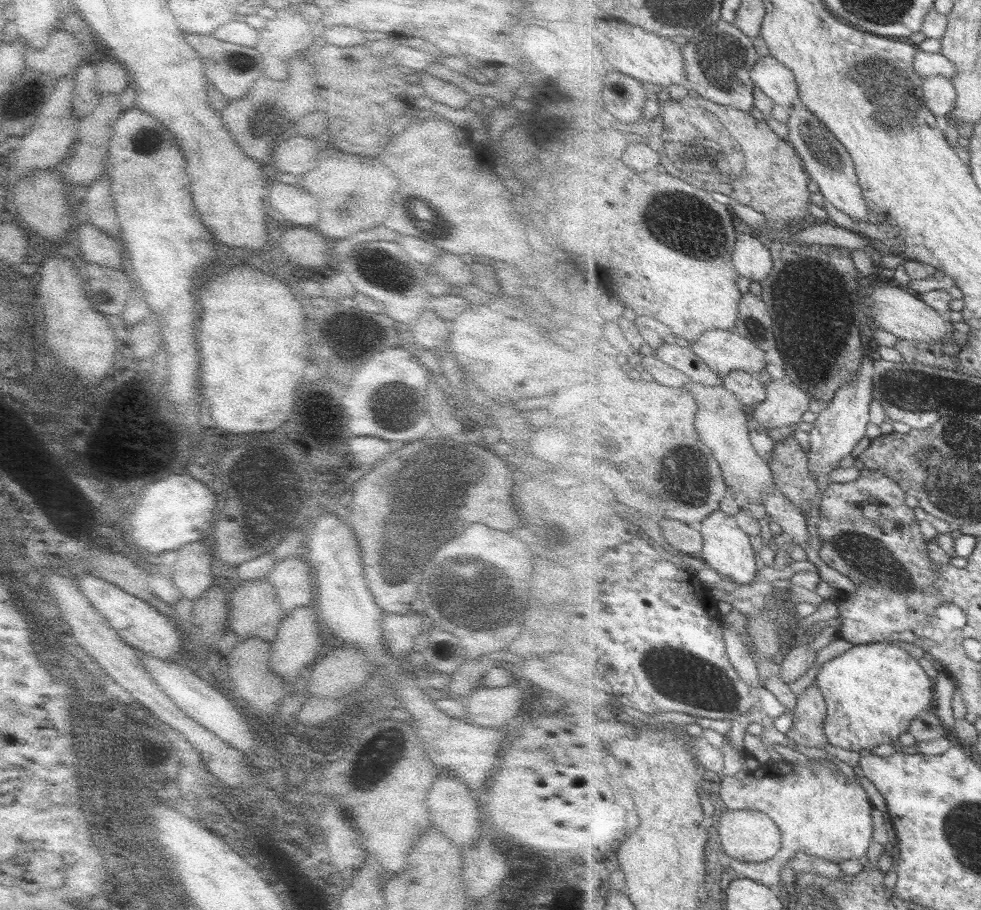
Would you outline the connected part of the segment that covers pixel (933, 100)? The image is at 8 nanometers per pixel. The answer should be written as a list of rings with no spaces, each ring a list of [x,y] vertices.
[[[936,75],[926,79],[922,98],[924,104],[944,120],[957,107],[959,92],[951,78]]]

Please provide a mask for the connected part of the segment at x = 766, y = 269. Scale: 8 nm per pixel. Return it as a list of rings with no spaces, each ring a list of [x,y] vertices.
[[[748,232],[739,235],[733,260],[739,273],[753,283],[768,280],[775,267],[770,242]]]

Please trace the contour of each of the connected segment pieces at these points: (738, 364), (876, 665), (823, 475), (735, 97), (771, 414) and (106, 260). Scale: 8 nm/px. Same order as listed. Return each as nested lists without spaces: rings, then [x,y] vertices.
[[[710,330],[694,342],[692,348],[723,378],[736,370],[757,374],[768,364],[766,351],[736,330]]]
[[[884,642],[854,645],[852,649],[819,667],[815,683],[822,690],[829,706],[825,733],[830,743],[846,750],[862,753],[882,744],[894,744],[904,732],[909,732],[916,718],[930,711],[936,701],[934,680],[922,668],[921,660],[910,656],[900,646]]]
[[[859,370],[853,380],[849,380],[836,395],[836,398],[826,404],[811,430],[812,450],[810,468],[818,480],[829,479],[834,470],[841,467],[842,461],[854,450],[858,444],[868,437],[868,426],[871,422],[871,402],[875,399],[876,370]]]
[[[722,18],[686,43],[683,52],[687,59],[690,86],[700,96],[747,113],[754,110],[757,86],[751,72],[761,57],[754,46],[754,38],[748,36],[739,25]]]
[[[782,379],[767,382],[767,399],[751,410],[752,418],[765,428],[797,428],[802,418],[810,410],[812,395],[796,383],[786,384]]]
[[[89,220],[80,228],[81,256],[88,263],[123,269],[124,243]]]

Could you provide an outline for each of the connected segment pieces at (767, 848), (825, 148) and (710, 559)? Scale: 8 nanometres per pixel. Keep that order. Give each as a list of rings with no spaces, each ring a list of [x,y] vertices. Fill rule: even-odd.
[[[726,810],[719,825],[722,848],[731,857],[746,863],[771,861],[783,850],[783,832],[779,824],[766,812],[748,810]]]
[[[806,105],[796,106],[789,113],[791,117],[787,124],[790,134],[787,140],[795,146],[799,156],[803,158],[807,172],[811,174],[813,181],[819,184],[823,196],[836,209],[852,219],[868,223],[872,211],[868,200],[864,198],[864,190],[851,153],[838,140],[829,126],[824,124],[824,121],[820,120],[820,117],[816,116]]]
[[[719,509],[713,512],[699,527],[705,536],[705,553],[702,560],[709,568],[716,570],[722,578],[740,585],[752,585],[758,580],[760,559],[756,557],[756,550],[750,540],[751,536],[740,528],[734,515],[726,514]]]

